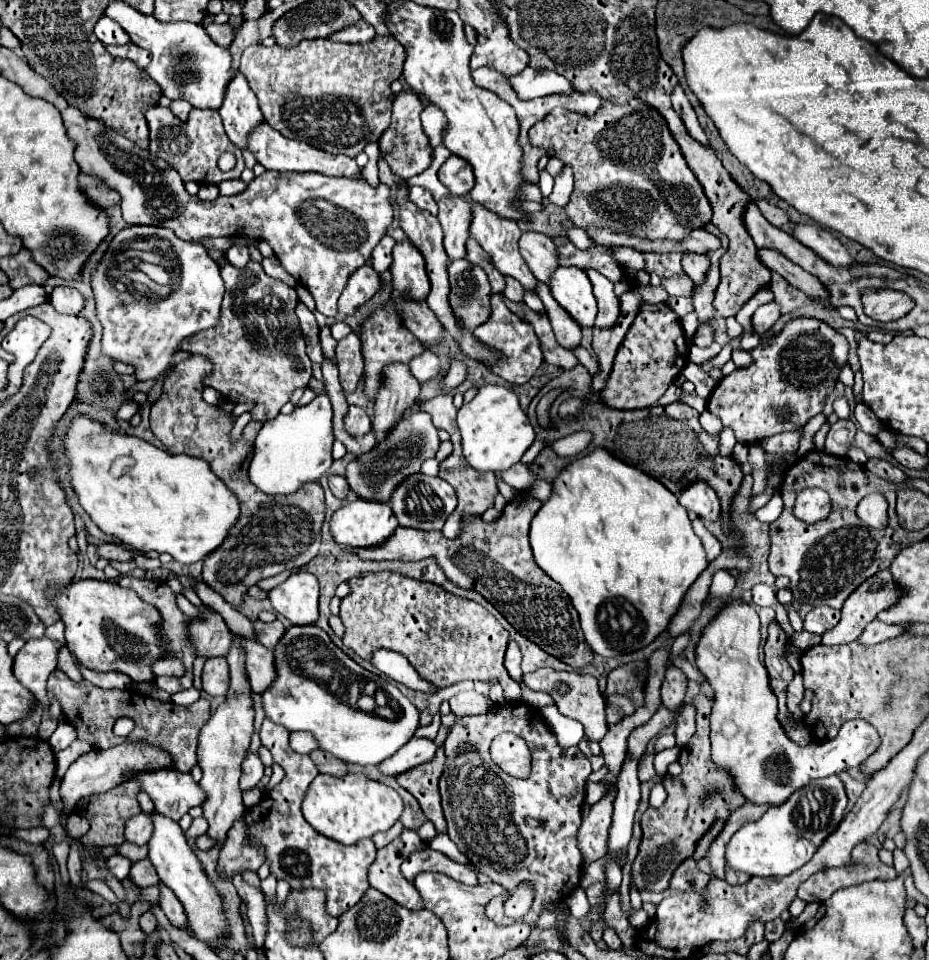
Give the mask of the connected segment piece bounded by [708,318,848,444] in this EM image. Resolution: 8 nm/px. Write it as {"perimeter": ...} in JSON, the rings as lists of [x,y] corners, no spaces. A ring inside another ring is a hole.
{"perimeter":[[[796,318],[788,322],[788,326],[780,334],[766,340],[766,344],[756,346],[750,354],[754,358],[754,364],[748,368],[734,370],[730,376],[722,378],[716,390],[708,398],[708,410],[716,414],[724,426],[732,428],[736,434],[736,440],[742,444],[762,442],[768,436],[788,432],[794,428],[802,428],[810,418],[820,414],[824,408],[824,400],[834,390],[840,366],[846,364],[848,360],[848,342],[842,334],[838,334],[834,328],[826,326],[820,320]],[[784,406],[790,406],[792,410],[790,422],[780,422],[778,418],[774,418],[778,414],[778,408],[784,408]]]}

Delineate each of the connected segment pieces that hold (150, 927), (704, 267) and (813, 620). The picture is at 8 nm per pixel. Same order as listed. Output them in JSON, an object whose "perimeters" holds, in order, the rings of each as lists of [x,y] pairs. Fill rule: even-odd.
{"perimeters":[[[[146,912],[140,916],[140,928],[142,932],[148,936],[150,932],[154,932],[158,928],[158,922],[156,922],[156,916],[152,912]]],[[[688,252],[682,258],[682,268],[684,268],[686,276],[692,280],[694,288],[698,288],[704,282],[704,278],[706,278],[706,272],[710,268],[710,260],[708,260],[706,254],[692,254],[692,252]]],[[[818,606],[818,608],[812,608],[806,618],[804,618],[804,628],[812,634],[824,634],[828,632],[830,628],[834,628],[840,620],[840,614],[838,610],[830,608],[830,606]]]]}

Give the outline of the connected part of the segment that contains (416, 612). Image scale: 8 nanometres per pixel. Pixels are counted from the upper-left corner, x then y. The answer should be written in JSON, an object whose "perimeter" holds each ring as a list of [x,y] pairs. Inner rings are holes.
{"perimeter":[[[378,572],[352,578],[352,594],[342,600],[340,618],[346,626],[344,646],[370,660],[380,648],[402,654],[416,672],[438,688],[462,680],[510,678],[504,668],[508,632],[480,604],[456,598],[434,584],[424,584],[398,572]]]}

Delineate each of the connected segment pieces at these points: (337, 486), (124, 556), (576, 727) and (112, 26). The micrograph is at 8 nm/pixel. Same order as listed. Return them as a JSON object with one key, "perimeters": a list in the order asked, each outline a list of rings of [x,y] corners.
{"perimeters":[[[[328,476],[328,486],[330,486],[332,494],[334,494],[336,498],[340,498],[340,500],[344,500],[344,498],[348,496],[348,492],[350,492],[348,482],[346,482],[344,476]]],[[[102,544],[102,546],[98,546],[98,554],[100,554],[102,558],[120,560],[120,562],[128,562],[128,560],[134,558],[134,554],[132,554],[128,548],[120,546],[120,544]]],[[[546,706],[540,710],[546,724],[552,728],[552,732],[558,738],[558,744],[562,748],[570,748],[570,746],[578,746],[578,742],[584,738],[584,728],[578,720],[570,720],[566,716],[562,716],[558,712],[556,706]]],[[[102,16],[98,20],[98,24],[94,26],[94,34],[98,36],[98,40],[102,44],[114,44],[114,46],[122,46],[130,42],[130,36],[126,36],[126,32],[120,28],[118,22],[110,20],[108,16]]]]}

